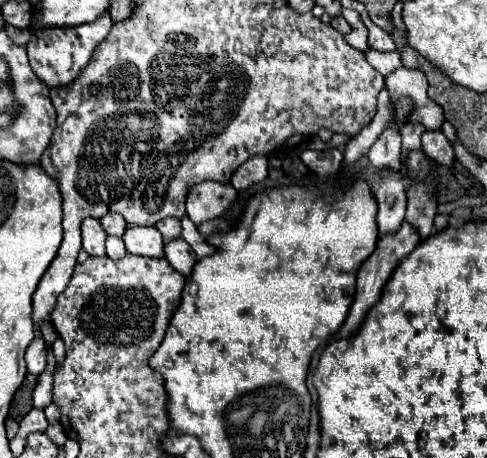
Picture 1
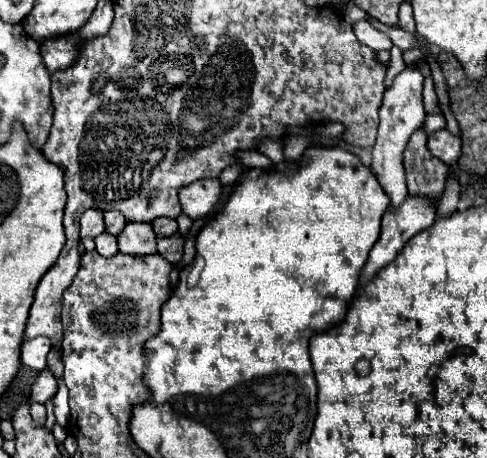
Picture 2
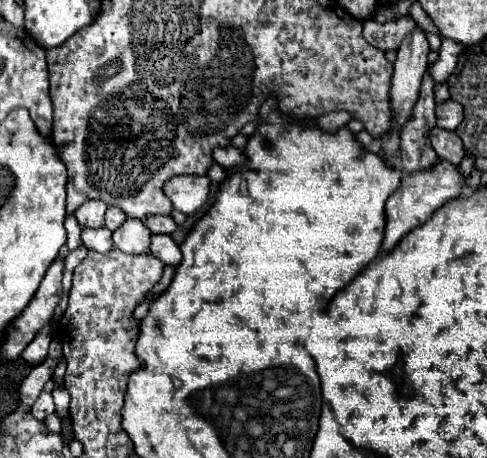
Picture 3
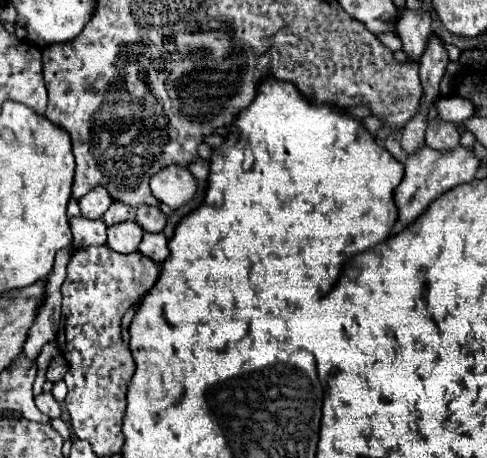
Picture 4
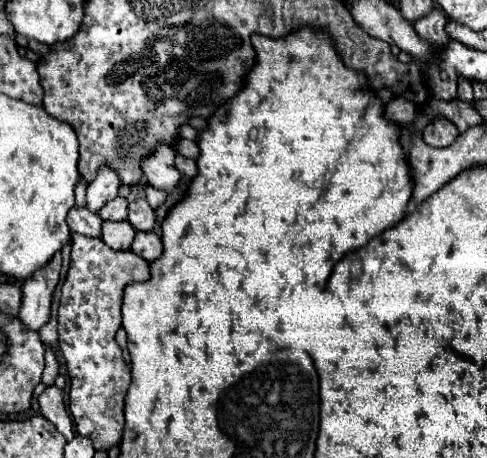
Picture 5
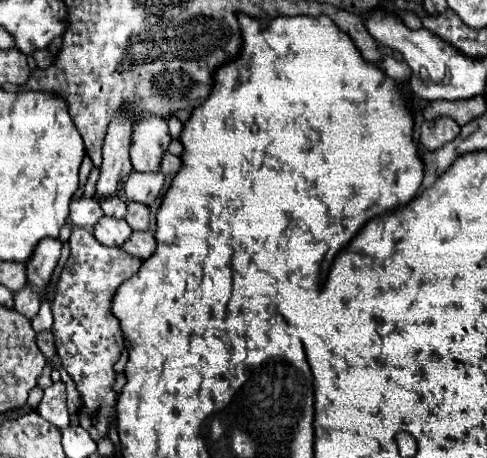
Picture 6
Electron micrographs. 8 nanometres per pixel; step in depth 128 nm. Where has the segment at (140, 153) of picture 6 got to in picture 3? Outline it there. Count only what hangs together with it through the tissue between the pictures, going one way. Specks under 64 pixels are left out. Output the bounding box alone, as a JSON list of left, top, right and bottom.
[164,176,210,214]

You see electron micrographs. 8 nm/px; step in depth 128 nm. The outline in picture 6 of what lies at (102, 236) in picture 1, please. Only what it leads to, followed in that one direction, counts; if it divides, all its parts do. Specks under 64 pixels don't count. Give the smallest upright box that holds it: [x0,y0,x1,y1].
[96,114,132,198]

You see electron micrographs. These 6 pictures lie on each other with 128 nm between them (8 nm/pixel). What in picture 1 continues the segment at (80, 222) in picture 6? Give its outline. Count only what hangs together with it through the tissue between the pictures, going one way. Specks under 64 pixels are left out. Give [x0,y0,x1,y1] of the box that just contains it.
[106,238,128,260]

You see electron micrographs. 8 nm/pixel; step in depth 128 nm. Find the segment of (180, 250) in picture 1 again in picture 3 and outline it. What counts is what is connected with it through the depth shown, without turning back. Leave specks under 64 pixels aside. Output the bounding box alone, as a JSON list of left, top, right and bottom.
[150,236,182,266]

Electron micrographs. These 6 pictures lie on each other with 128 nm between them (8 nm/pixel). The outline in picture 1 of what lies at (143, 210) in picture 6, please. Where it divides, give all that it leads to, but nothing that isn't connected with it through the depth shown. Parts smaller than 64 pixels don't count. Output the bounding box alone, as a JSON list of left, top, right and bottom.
[156,218,182,240]

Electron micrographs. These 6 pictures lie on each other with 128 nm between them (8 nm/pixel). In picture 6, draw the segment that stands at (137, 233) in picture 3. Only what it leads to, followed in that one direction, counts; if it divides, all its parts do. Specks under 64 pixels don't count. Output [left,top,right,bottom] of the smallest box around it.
[94,216,132,246]

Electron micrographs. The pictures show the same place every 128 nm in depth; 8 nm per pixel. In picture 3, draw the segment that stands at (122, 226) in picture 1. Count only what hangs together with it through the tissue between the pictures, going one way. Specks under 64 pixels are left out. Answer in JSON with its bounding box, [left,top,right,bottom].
[106,208,126,230]

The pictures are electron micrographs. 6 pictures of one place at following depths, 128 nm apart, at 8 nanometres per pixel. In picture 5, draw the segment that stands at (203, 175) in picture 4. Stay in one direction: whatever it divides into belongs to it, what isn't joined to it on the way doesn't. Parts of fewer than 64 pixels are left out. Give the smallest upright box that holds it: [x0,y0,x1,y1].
[176,156,198,178]

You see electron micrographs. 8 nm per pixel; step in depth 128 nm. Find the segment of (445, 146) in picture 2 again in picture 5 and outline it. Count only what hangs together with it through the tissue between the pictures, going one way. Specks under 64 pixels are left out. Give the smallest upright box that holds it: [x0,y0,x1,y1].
[422,118,458,148]

